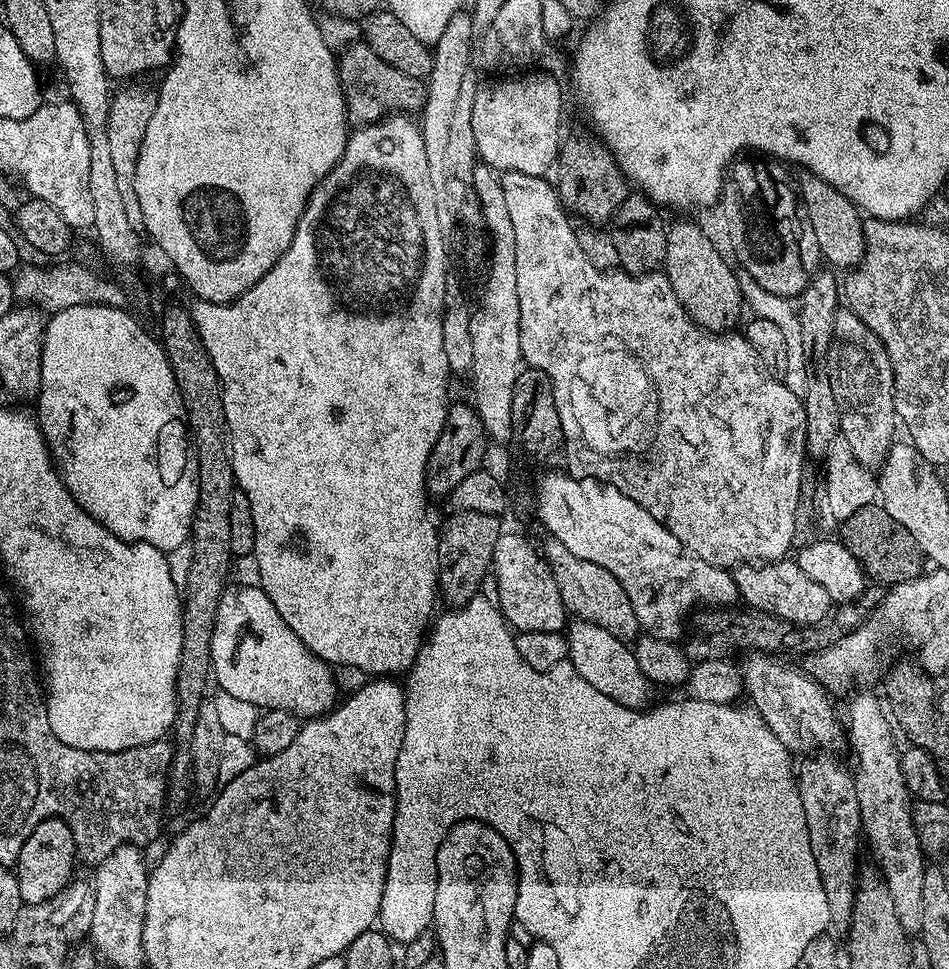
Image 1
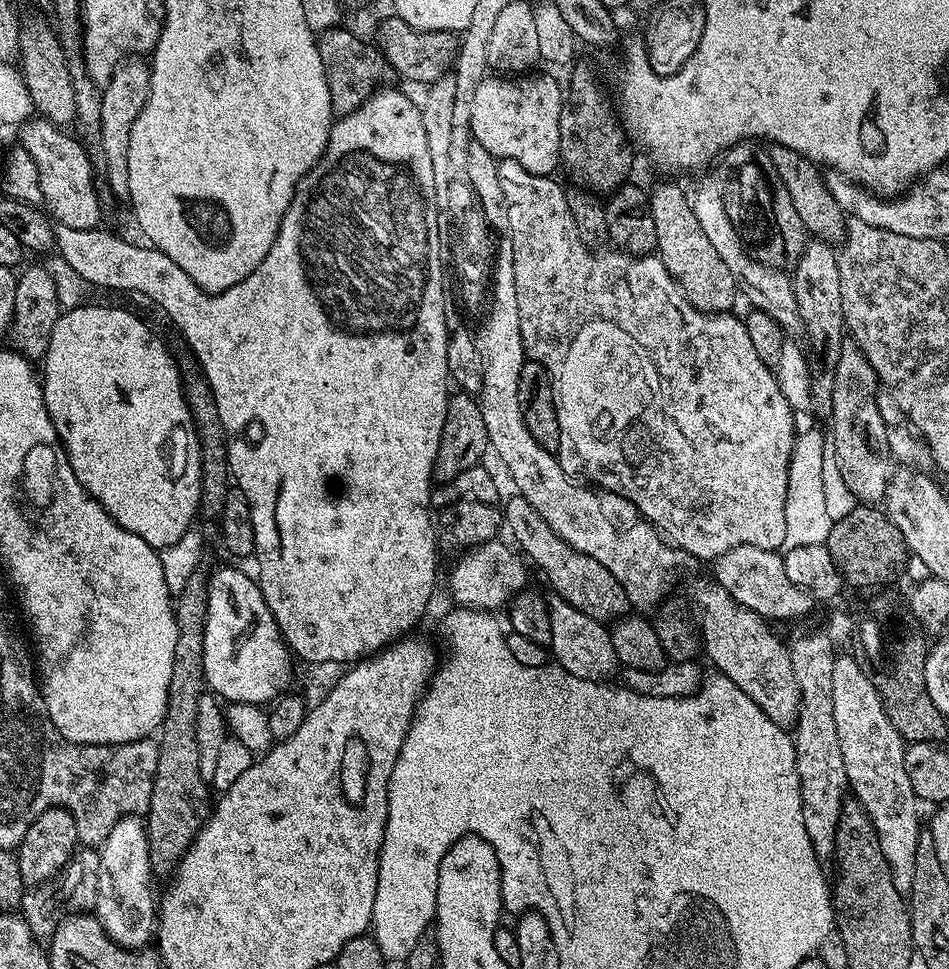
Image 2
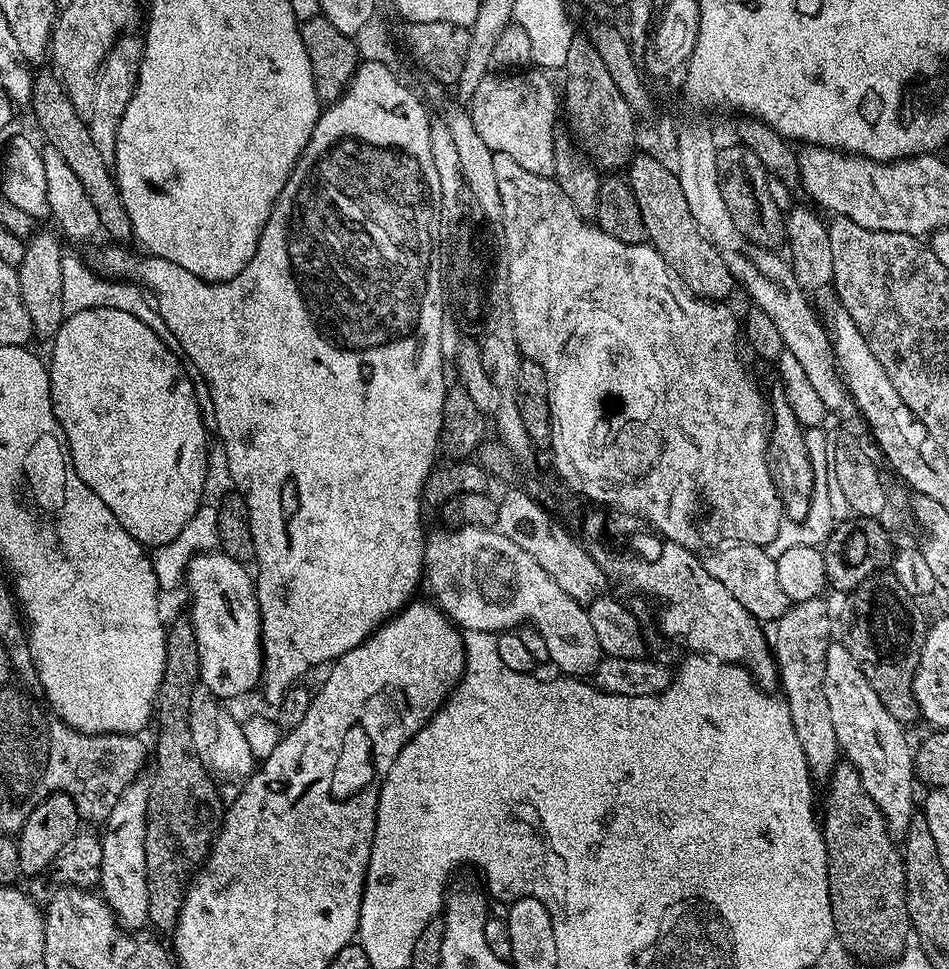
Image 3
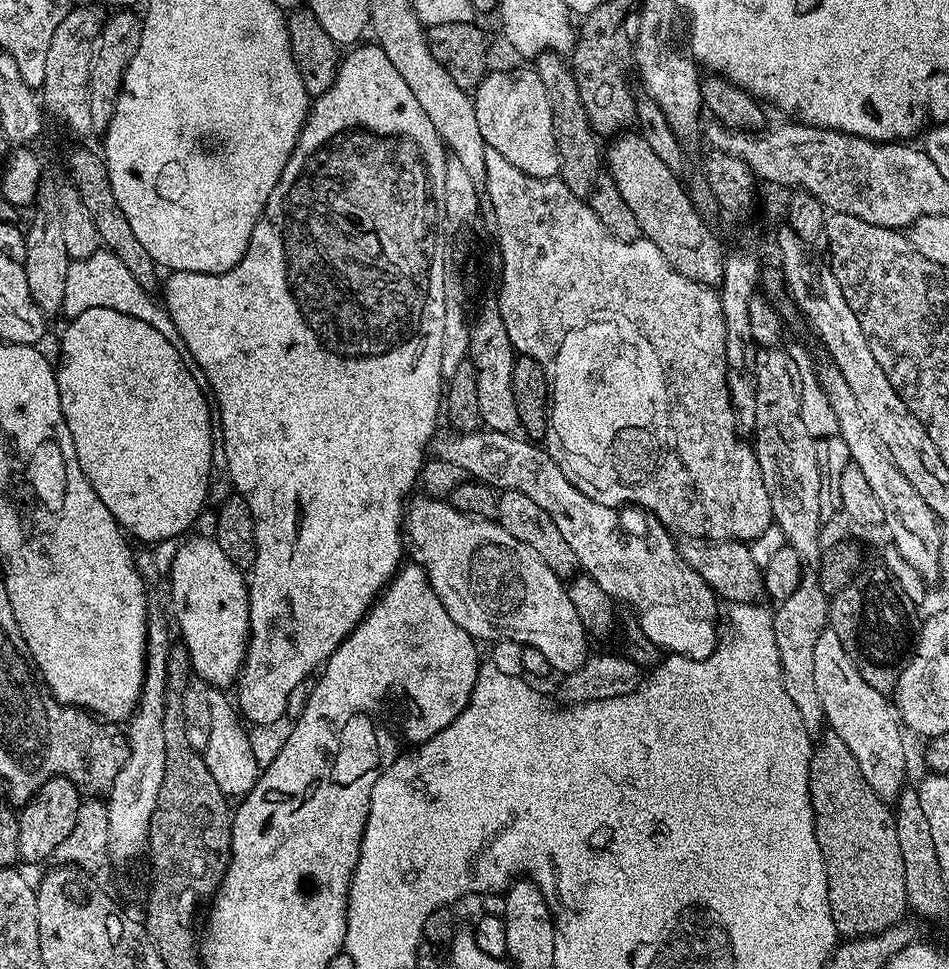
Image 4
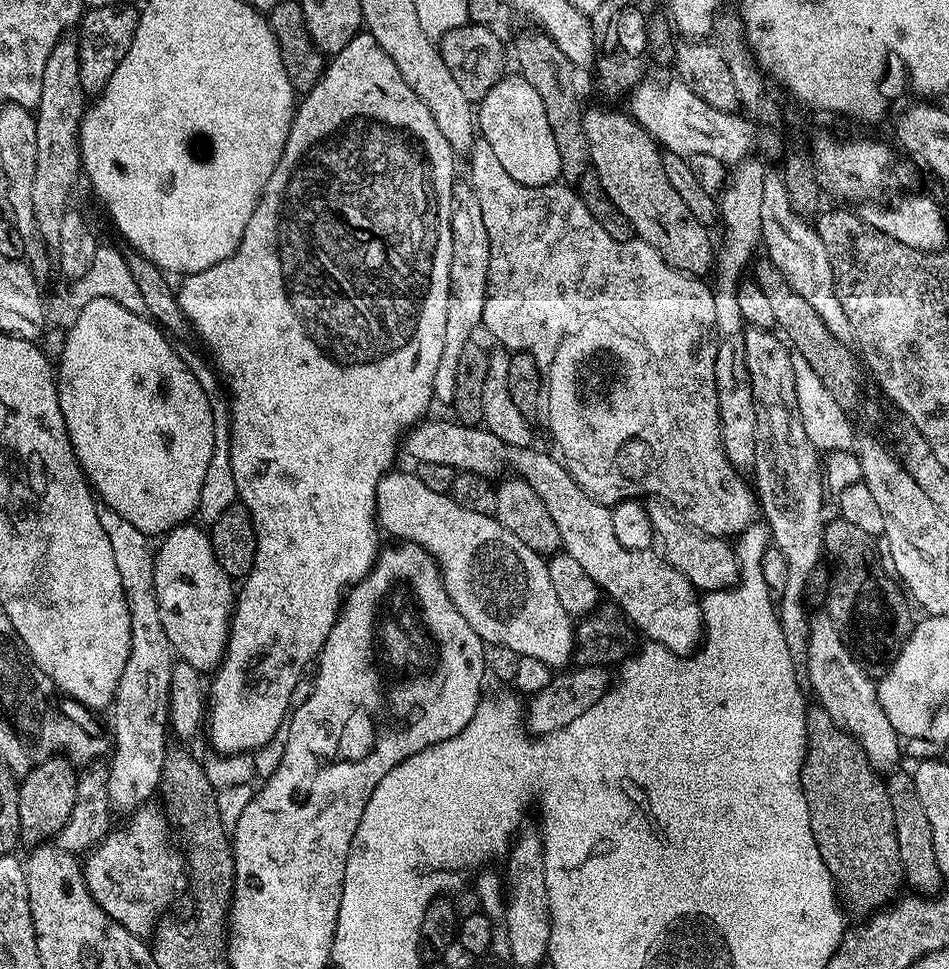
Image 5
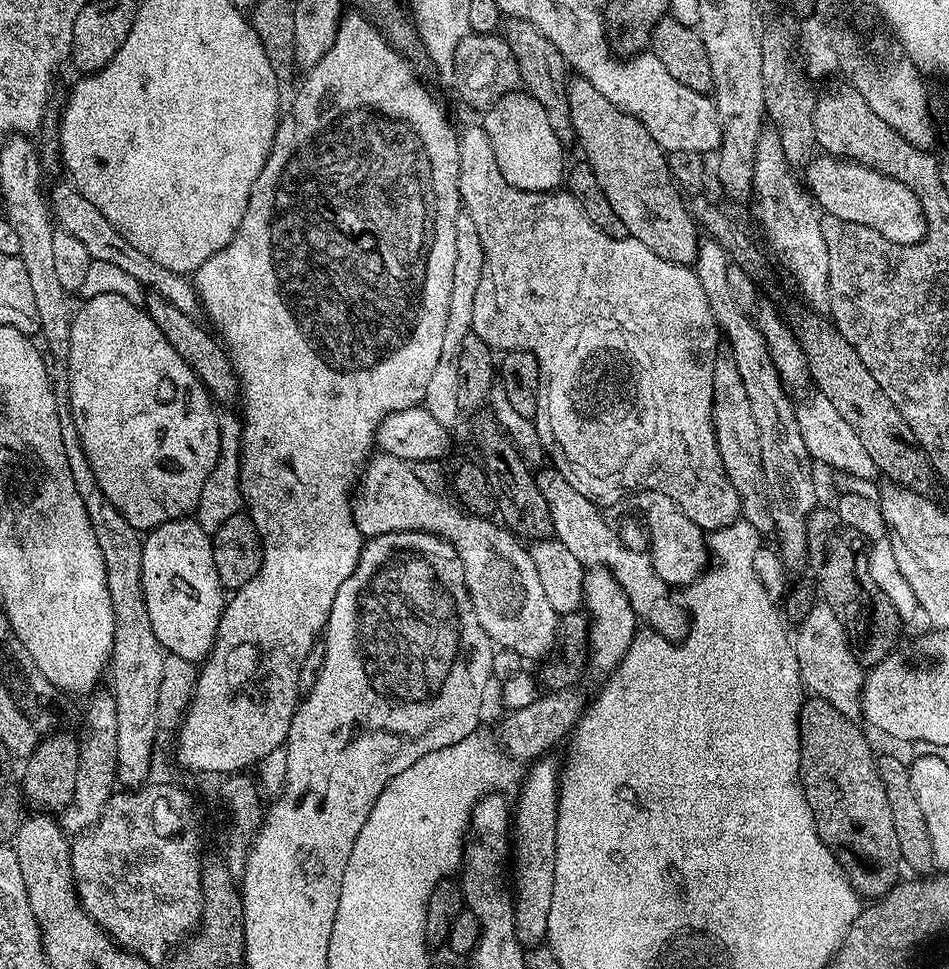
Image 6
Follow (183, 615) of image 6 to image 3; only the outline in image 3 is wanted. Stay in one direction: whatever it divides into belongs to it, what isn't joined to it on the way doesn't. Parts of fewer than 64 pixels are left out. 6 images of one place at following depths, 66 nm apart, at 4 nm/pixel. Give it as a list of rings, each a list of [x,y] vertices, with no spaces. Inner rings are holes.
[[[202,552],[189,562],[186,591],[192,595],[192,629],[198,638],[200,679],[221,701],[244,696],[259,685],[264,670],[260,611],[254,576],[225,552]]]

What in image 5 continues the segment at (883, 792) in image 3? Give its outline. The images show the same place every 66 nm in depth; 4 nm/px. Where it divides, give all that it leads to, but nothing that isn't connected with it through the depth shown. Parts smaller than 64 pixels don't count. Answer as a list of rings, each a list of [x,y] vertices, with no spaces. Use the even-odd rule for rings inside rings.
[[[826,614],[813,615],[809,619],[809,638],[806,651],[808,658],[808,680],[816,691],[819,707],[834,718],[840,728],[860,741],[862,750],[872,767],[881,774],[887,774],[897,767],[900,760],[901,737],[897,736],[886,710],[882,710],[876,693],[877,681],[867,676],[865,665],[858,663],[852,651],[842,642],[838,626]]]

